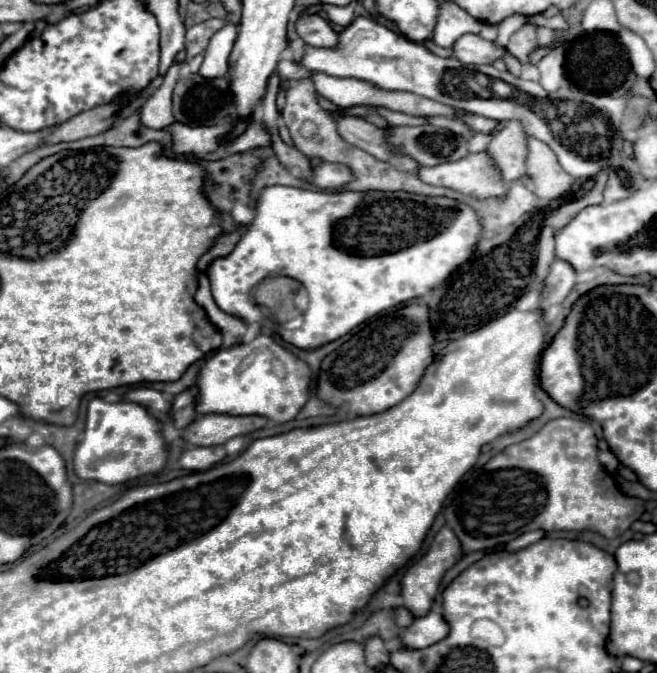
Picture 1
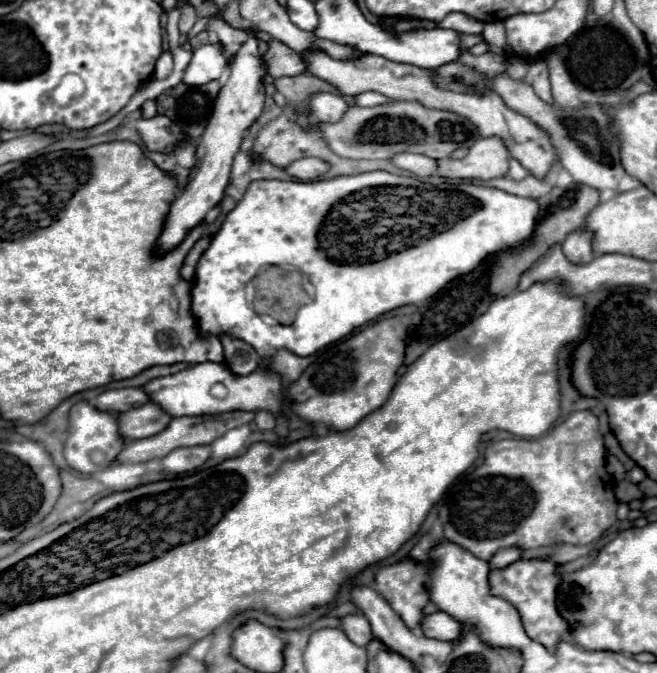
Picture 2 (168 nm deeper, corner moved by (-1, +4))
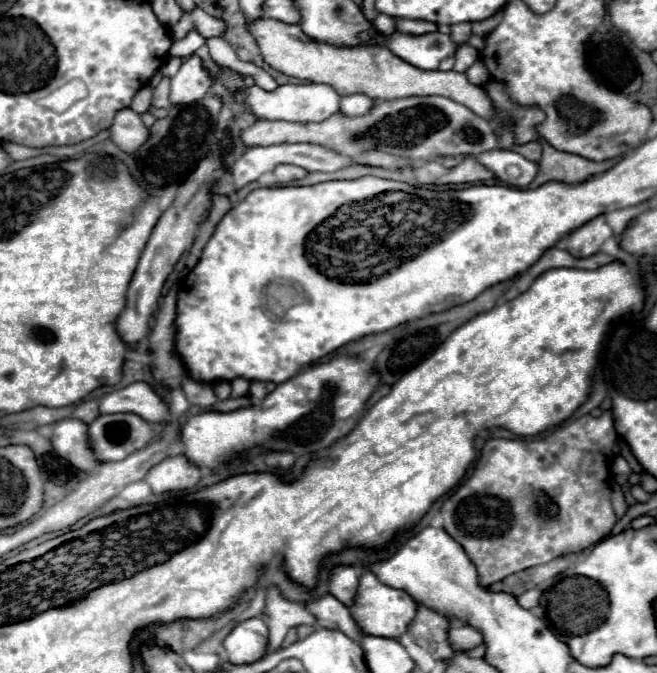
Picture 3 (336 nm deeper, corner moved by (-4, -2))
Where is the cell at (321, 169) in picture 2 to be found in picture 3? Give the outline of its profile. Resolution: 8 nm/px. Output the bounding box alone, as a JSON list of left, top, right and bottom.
[273,164,305,184]

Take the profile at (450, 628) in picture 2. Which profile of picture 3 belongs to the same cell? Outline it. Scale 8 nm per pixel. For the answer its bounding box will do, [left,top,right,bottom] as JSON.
[451,626,483,650]

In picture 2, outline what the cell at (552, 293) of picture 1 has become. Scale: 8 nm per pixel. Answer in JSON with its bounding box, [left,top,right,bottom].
[562,230,594,264]

